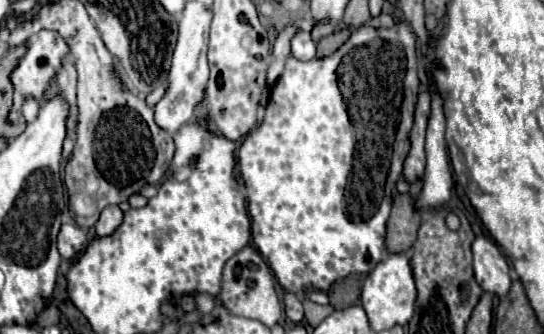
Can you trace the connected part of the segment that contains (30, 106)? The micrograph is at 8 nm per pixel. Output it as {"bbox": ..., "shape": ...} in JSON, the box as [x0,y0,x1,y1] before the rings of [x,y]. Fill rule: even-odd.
{"bbox":[21,96,39,122],"shape":[[[27,96],[27,100],[23,100],[23,104],[21,104],[21,114],[23,114],[23,118],[25,118],[27,122],[35,120],[37,110],[39,110],[39,104],[37,104],[31,96]]]}

